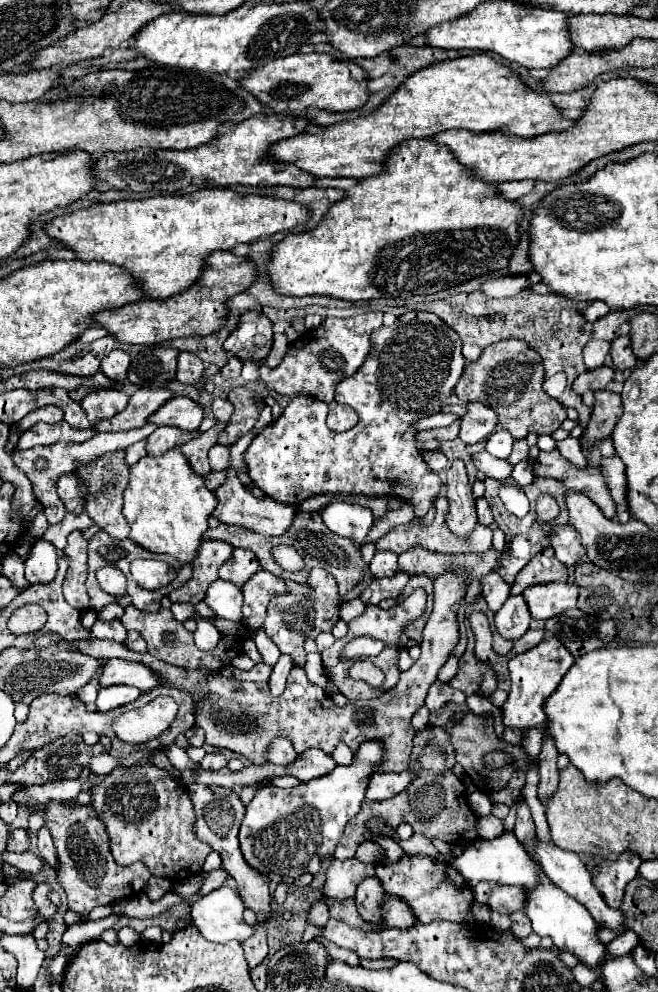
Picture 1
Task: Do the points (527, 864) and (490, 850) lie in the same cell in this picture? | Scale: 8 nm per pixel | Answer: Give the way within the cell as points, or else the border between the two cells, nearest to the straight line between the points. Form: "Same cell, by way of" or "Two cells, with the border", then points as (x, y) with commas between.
Same cell, by way of (508, 864)

